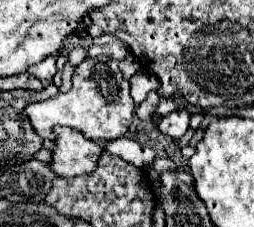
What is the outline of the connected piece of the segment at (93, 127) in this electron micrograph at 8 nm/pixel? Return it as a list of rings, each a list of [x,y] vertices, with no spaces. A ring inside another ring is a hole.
[[[106,56],[86,58],[80,66],[76,66],[72,88],[64,94],[58,94],[44,102],[34,102],[26,106],[26,116],[30,118],[32,128],[44,138],[52,140],[54,126],[68,126],[84,134],[94,142],[108,142],[124,136],[134,120],[134,100],[130,96],[130,84],[124,80],[118,62]]]

